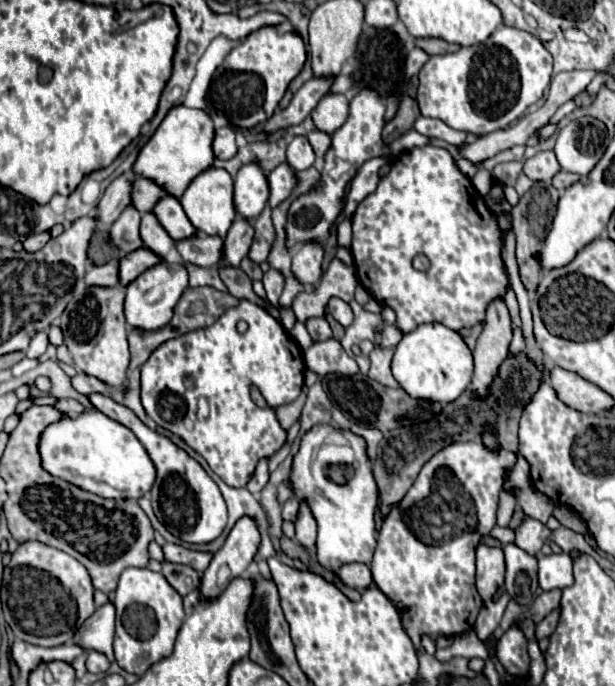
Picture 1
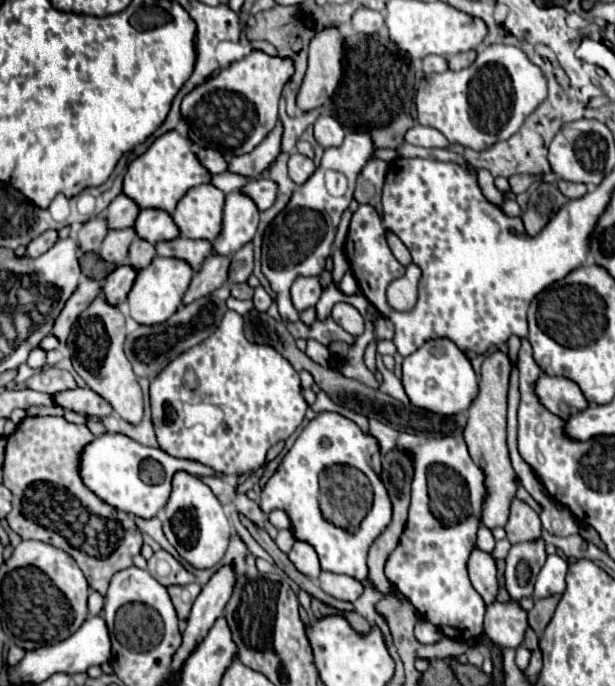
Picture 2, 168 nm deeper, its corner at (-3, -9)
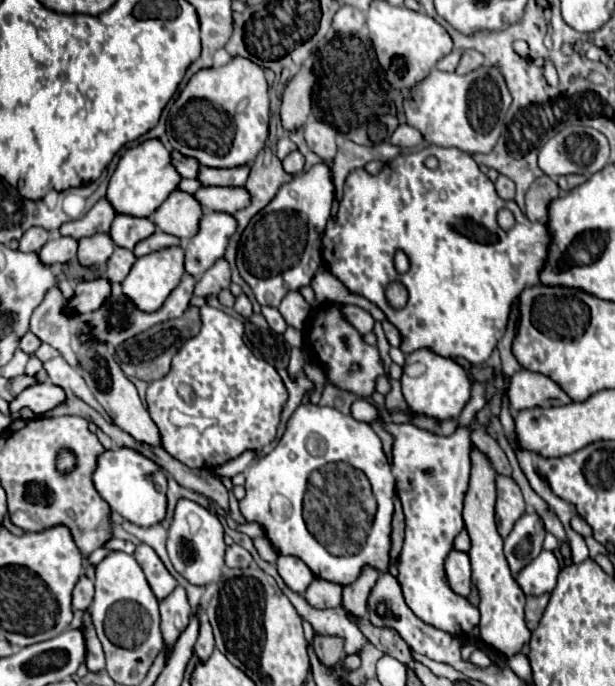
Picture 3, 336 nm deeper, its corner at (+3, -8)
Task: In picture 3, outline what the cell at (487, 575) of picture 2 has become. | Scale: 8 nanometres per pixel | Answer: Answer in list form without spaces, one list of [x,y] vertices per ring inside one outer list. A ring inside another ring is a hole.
[[[453,550],[445,562],[445,574],[447,574],[447,582],[449,586],[461,594],[461,596],[469,596],[471,592],[471,562],[469,562],[469,554],[467,552],[457,552]]]

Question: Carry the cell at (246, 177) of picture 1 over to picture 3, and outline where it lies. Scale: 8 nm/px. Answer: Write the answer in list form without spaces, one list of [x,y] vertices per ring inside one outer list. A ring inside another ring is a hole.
[[[205,212],[199,222],[199,232],[183,242],[185,270],[193,276],[207,272],[229,246],[229,238],[237,232],[235,216],[227,212]]]

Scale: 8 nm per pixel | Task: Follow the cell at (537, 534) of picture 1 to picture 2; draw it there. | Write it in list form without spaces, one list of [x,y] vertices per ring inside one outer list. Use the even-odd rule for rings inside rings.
[[[515,497],[511,501],[511,513],[509,513],[505,531],[507,531],[507,539],[511,543],[539,539],[541,537],[541,521],[539,521],[537,511],[531,509],[525,501]]]

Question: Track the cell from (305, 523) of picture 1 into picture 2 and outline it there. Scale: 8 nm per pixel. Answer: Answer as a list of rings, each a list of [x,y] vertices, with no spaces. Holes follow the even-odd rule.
[[[297,541],[297,543],[293,545],[293,549],[289,551],[289,559],[291,559],[291,563],[295,565],[295,569],[297,569],[299,573],[303,573],[305,577],[309,577],[311,581],[315,581],[315,579],[319,577],[321,567],[319,567],[317,553],[315,553],[315,549],[311,549],[311,545]]]

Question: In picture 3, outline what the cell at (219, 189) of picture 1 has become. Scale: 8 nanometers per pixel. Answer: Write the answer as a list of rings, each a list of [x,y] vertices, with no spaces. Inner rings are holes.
[[[175,190],[153,214],[153,222],[159,230],[173,234],[181,240],[189,240],[197,232],[197,220],[201,220],[203,208],[193,200],[193,194]]]

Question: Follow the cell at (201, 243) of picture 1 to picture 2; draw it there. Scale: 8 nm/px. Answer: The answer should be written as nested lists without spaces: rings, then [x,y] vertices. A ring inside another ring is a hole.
[[[177,237],[171,241],[155,243],[155,251],[161,257],[177,257],[187,261],[193,269],[199,269],[203,259],[211,255],[211,243],[203,239],[189,239],[189,237]]]

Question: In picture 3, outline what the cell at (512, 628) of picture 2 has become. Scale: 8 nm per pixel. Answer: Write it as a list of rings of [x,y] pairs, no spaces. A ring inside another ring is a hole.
[[[473,446],[471,448],[471,482],[465,494],[463,522],[471,536],[469,558],[471,558],[471,568],[473,568],[473,586],[479,588],[479,596],[481,596],[479,630],[481,630],[481,640],[485,644],[493,646],[505,656],[513,656],[521,652],[523,644],[529,642],[531,632],[527,630],[525,620],[523,620],[525,594],[521,592],[519,584],[509,572],[507,560],[503,556],[503,538],[499,536],[495,528],[495,498],[497,498],[495,478],[497,478],[497,472],[491,466],[489,456]]]

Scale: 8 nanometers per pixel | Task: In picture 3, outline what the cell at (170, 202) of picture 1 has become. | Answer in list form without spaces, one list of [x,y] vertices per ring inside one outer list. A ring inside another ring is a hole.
[[[119,214],[109,230],[109,236],[117,246],[133,250],[137,242],[149,238],[155,232],[155,224],[149,218],[137,218],[137,216],[125,216]]]

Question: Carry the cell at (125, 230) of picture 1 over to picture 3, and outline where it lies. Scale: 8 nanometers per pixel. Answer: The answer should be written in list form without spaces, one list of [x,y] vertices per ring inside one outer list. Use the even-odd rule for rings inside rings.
[[[93,234],[87,236],[85,240],[79,240],[79,262],[83,266],[95,266],[95,264],[105,264],[109,256],[113,254],[115,244],[109,234]]]

